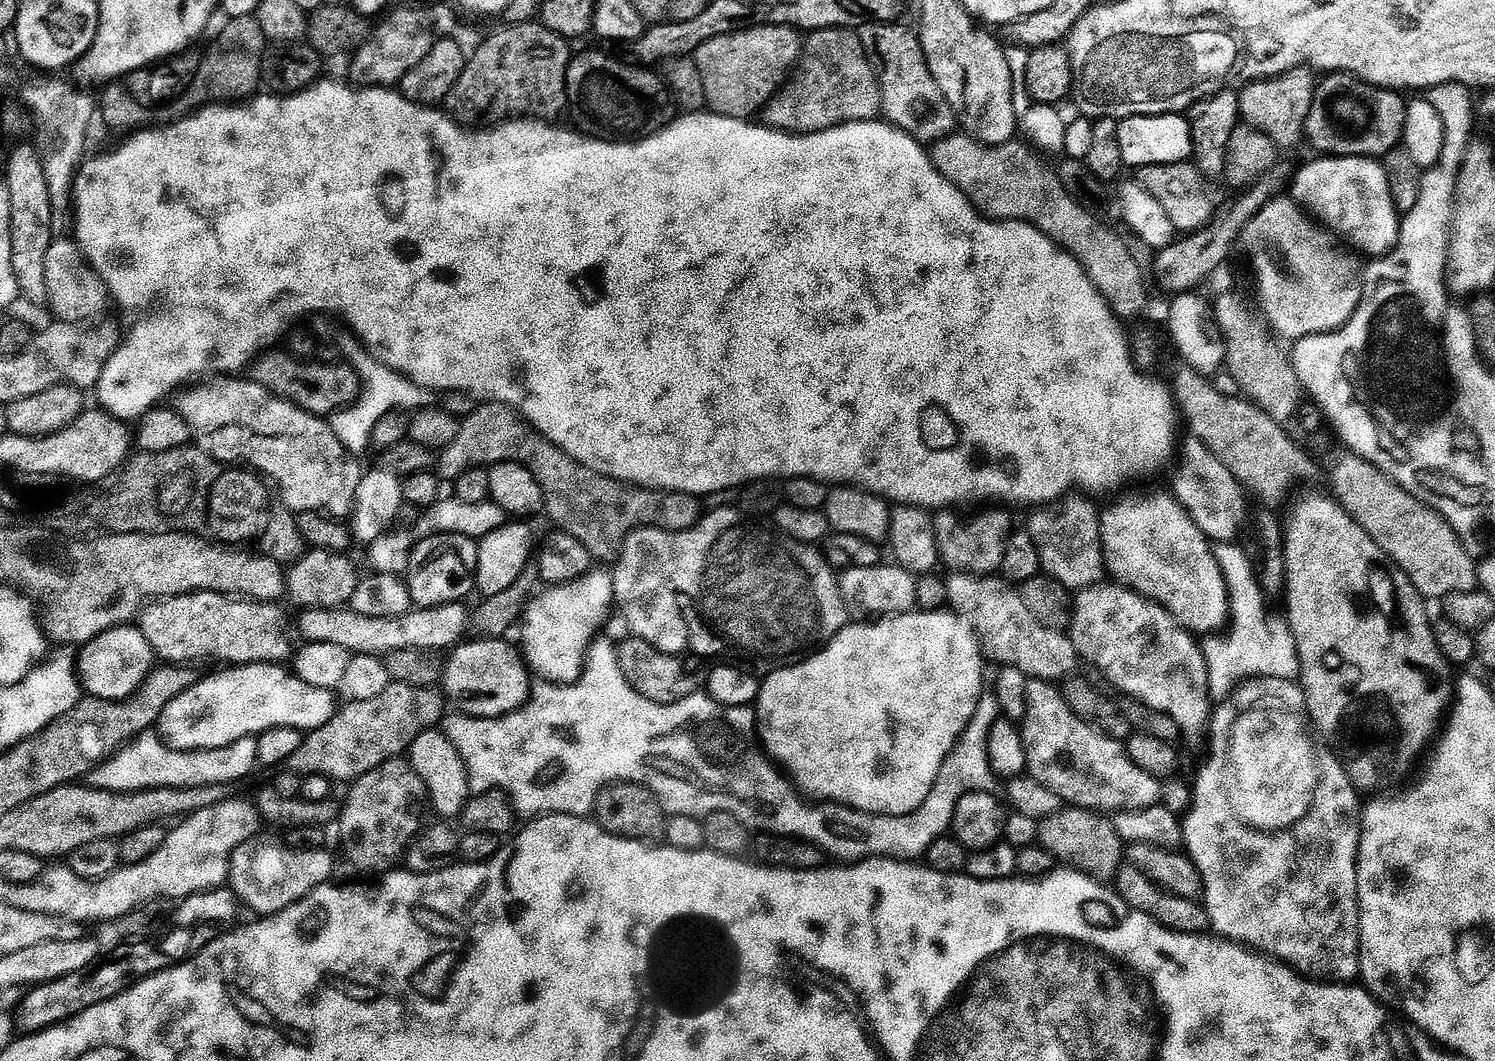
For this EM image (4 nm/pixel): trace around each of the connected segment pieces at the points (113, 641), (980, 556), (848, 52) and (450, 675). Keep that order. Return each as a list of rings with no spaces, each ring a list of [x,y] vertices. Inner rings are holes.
[[[121,626],[111,628],[98,638],[83,645],[78,656],[78,679],[83,691],[89,697],[98,700],[127,700],[142,686],[142,682],[152,673],[154,667],[154,653],[150,642],[136,626]],[[124,678],[130,682],[130,688],[122,688]]]
[[[996,507],[1000,508],[988,508],[981,516],[963,516],[960,510],[937,511],[932,520],[932,528],[939,559],[960,574],[995,573],[1002,562],[1004,543],[1014,528],[1011,514],[1004,509],[1007,507]]]
[[[824,28],[821,32],[813,32],[807,37],[802,52],[820,52],[820,54],[818,54],[818,58],[801,59],[798,71],[801,72],[802,78],[798,78],[798,84],[792,88],[792,92],[786,90],[786,94],[781,94],[779,91],[772,97],[771,103],[767,106],[770,116],[762,116],[763,123],[767,127],[776,129],[779,124],[782,124],[782,132],[784,132],[784,126],[790,126],[792,135],[809,136],[843,124],[875,120],[881,115],[880,83],[876,77],[876,71],[868,61],[868,55],[859,35],[855,31],[847,28]]]
[[[472,638],[467,642],[461,642],[451,649],[452,656],[442,668],[442,685],[444,684],[443,695],[449,705],[457,704],[459,711],[466,716],[477,716],[485,722],[500,720],[508,712],[514,712],[530,695],[530,683],[528,684],[529,669],[522,659],[521,653],[516,652],[507,644],[504,638]]]

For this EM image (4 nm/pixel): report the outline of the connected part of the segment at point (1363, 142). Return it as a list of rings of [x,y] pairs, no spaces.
[[[1333,72],[1323,78],[1317,83],[1314,102],[1304,123],[1304,136],[1320,151],[1317,153],[1328,158],[1383,158],[1403,141],[1408,104],[1399,91],[1367,84],[1346,72]]]

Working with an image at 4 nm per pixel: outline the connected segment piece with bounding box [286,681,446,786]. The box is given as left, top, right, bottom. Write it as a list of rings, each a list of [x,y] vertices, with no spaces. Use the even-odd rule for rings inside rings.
[[[391,681],[386,690],[382,690],[381,694],[370,698],[369,701],[345,703],[332,716],[330,722],[309,731],[303,737],[299,750],[288,760],[287,769],[298,772],[301,777],[324,776],[333,782],[341,780],[344,786],[351,785],[352,781],[362,778],[362,774],[369,773],[370,770],[376,769],[387,760],[403,755],[414,737],[441,723],[446,706],[443,697],[435,692],[437,692],[435,689],[429,687],[416,688],[412,685]]]

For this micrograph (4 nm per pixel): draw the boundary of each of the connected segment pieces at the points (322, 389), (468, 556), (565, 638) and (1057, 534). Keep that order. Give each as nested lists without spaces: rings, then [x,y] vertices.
[[[272,350],[263,358],[255,361],[250,376],[255,383],[261,384],[273,396],[289,400],[306,410],[312,416],[328,418],[335,412],[351,407],[360,396],[361,382],[356,369],[344,364],[312,364],[301,362],[289,355],[287,351]]]
[[[462,534],[428,536],[419,541],[406,561],[409,601],[418,608],[433,608],[443,604],[459,604],[468,598],[464,596],[473,595],[477,547],[477,541]]]
[[[593,570],[587,572],[574,583],[559,586],[548,586],[545,592],[533,595],[524,609],[522,627],[524,626],[524,648],[522,656],[527,667],[533,673],[540,675],[541,681],[549,684],[573,684],[580,679],[583,663],[586,659],[588,646],[597,639],[600,623],[608,616],[608,611],[613,611],[612,577],[607,571]]]
[[[1072,496],[1069,500],[1049,503],[1035,509],[1026,524],[1026,531],[1038,548],[1040,566],[1059,584],[1069,590],[1079,589],[1086,583],[1095,583],[1105,575],[1104,547],[1100,544],[1100,512],[1088,500]]]

